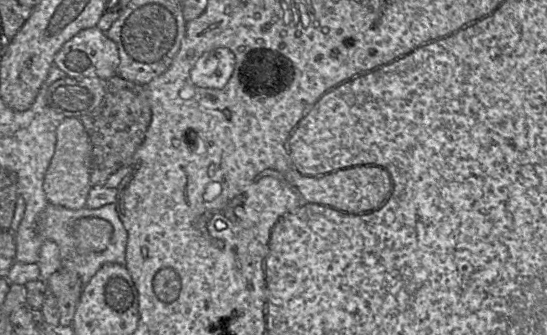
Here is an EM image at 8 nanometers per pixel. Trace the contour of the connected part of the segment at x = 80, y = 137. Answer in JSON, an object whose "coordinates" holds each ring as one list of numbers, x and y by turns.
{"coordinates":[[66,117,57,128,55,152,46,171,43,189,48,203,78,210,86,207,90,183,92,146,83,122]]}

